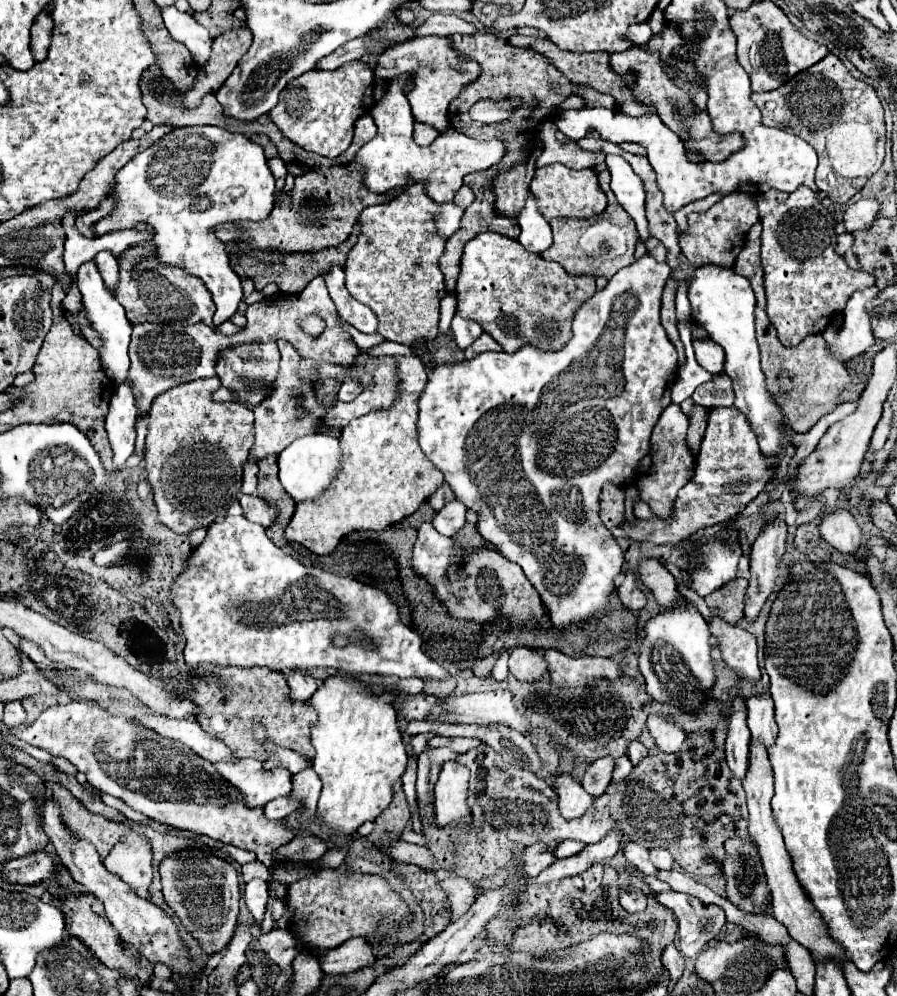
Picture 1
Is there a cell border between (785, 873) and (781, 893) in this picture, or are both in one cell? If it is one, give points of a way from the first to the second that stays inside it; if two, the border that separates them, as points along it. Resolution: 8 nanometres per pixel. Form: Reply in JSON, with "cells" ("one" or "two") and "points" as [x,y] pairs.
{"cells":"one","points":[[777,884]]}

